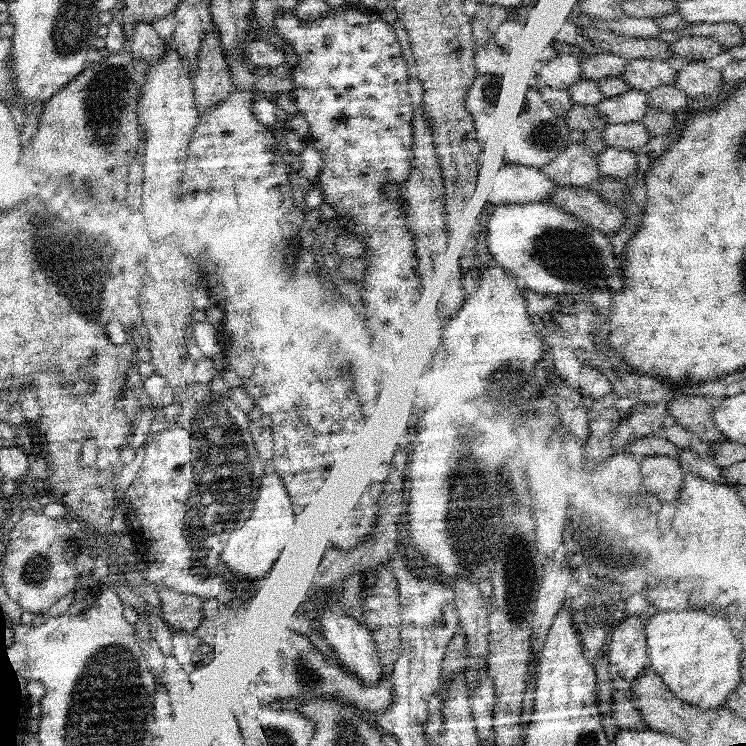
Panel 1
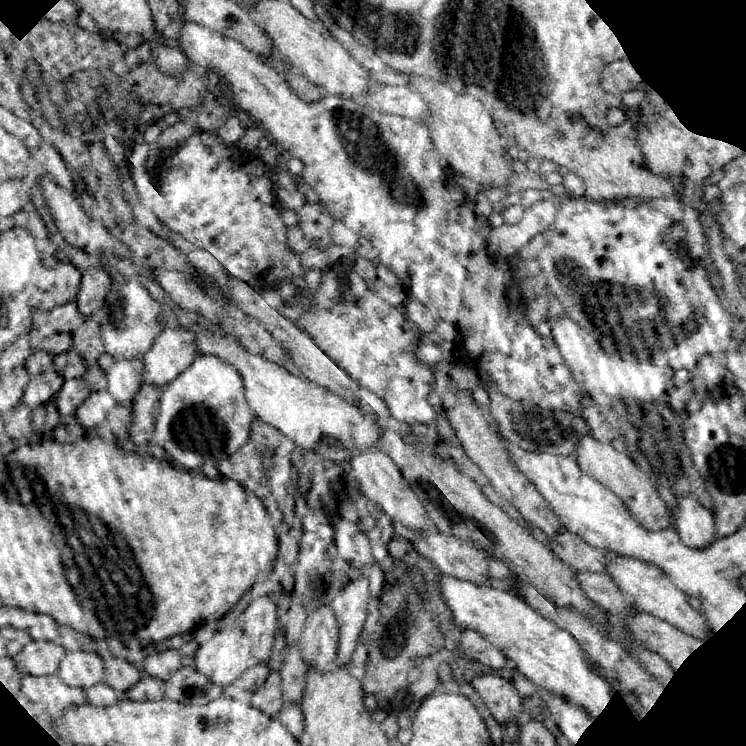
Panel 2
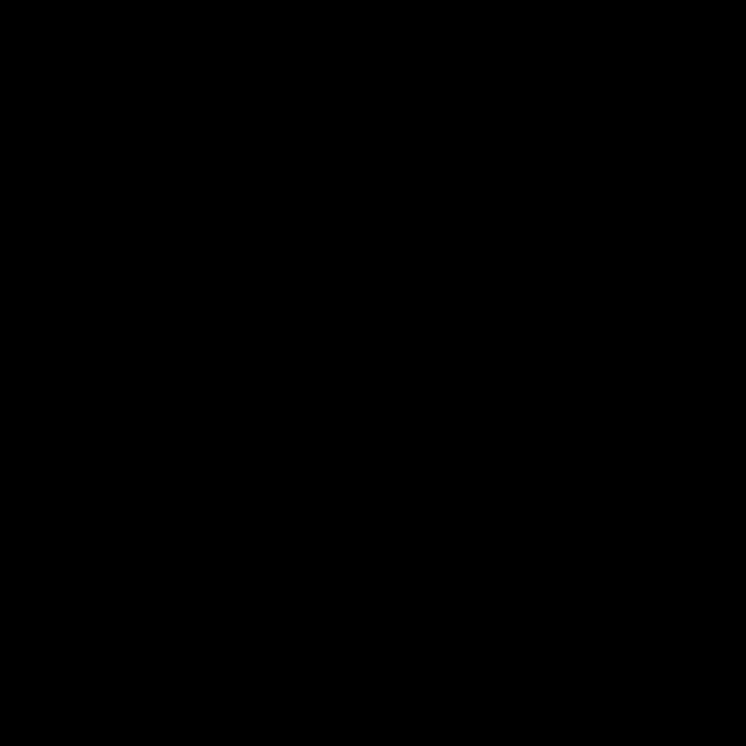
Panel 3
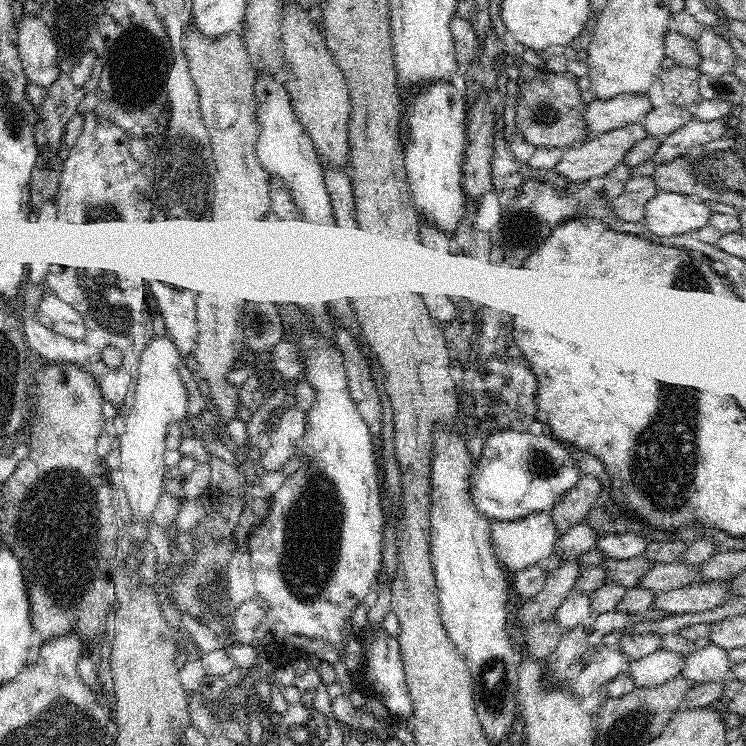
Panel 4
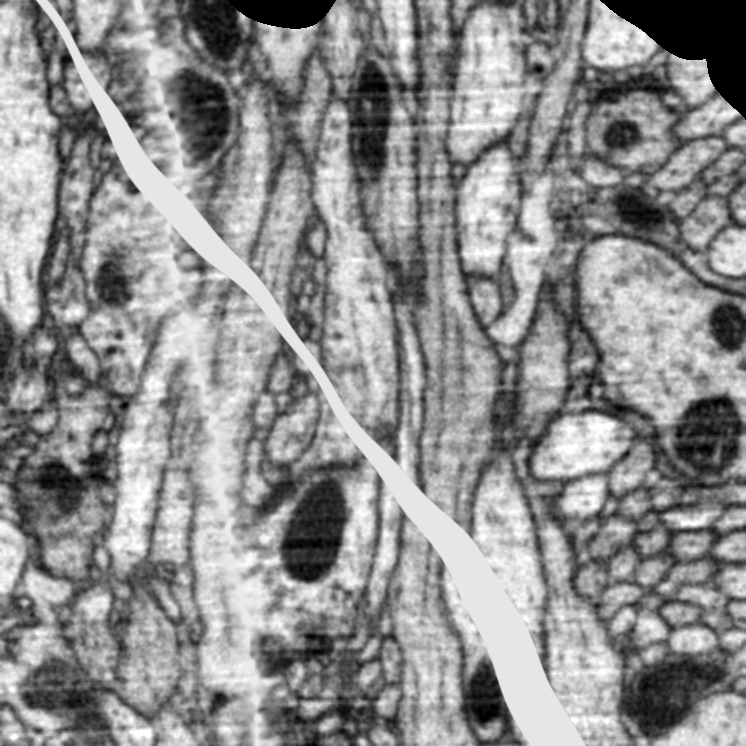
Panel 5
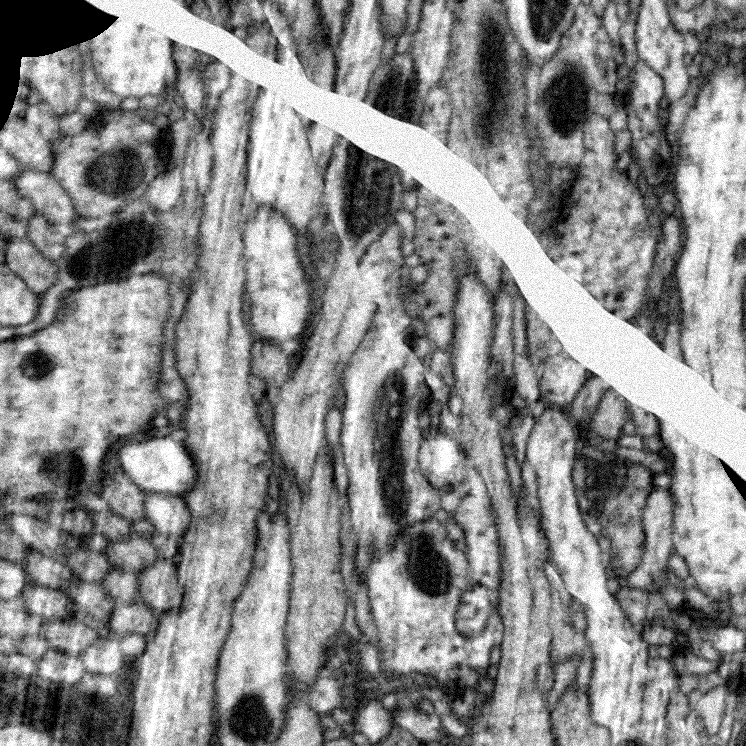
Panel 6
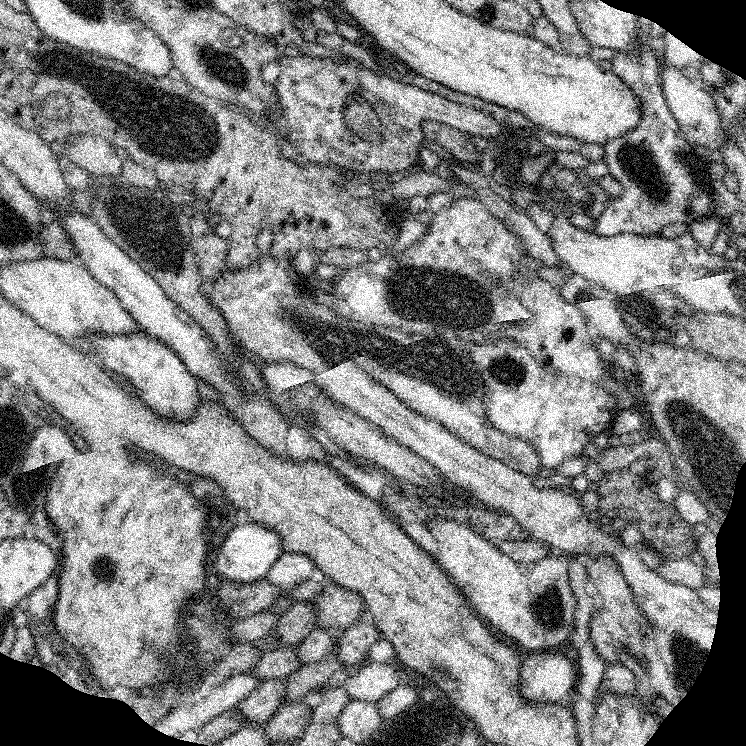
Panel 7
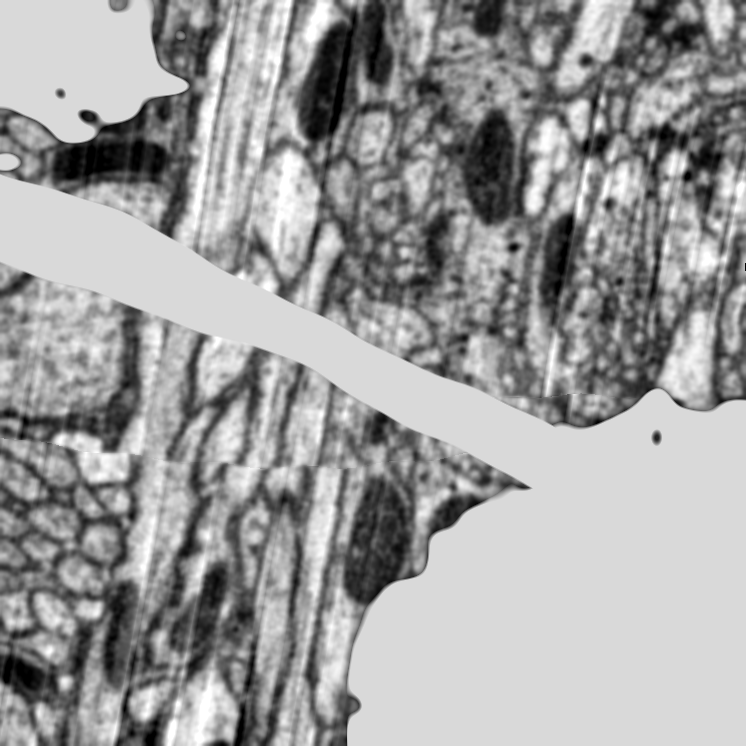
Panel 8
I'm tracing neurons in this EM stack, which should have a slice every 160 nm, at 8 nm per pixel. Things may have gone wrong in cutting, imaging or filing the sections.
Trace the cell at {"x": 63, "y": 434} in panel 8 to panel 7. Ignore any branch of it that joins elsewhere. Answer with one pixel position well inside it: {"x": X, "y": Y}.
{"x": 249, "y": 552}

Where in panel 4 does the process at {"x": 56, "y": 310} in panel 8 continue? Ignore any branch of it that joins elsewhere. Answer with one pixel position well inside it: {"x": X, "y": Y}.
{"x": 650, "y": 412}

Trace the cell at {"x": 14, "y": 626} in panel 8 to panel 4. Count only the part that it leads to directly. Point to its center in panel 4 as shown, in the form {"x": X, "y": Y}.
{"x": 652, "y": 670}

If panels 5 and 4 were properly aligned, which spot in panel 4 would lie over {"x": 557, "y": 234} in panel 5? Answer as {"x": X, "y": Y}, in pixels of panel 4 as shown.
{"x": 508, "y": 215}

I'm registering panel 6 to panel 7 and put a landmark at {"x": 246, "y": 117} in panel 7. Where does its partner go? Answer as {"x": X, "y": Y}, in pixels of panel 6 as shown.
{"x": 537, "y": 189}

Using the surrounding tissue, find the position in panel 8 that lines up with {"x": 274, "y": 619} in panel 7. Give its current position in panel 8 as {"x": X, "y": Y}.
{"x": 76, "y": 516}

